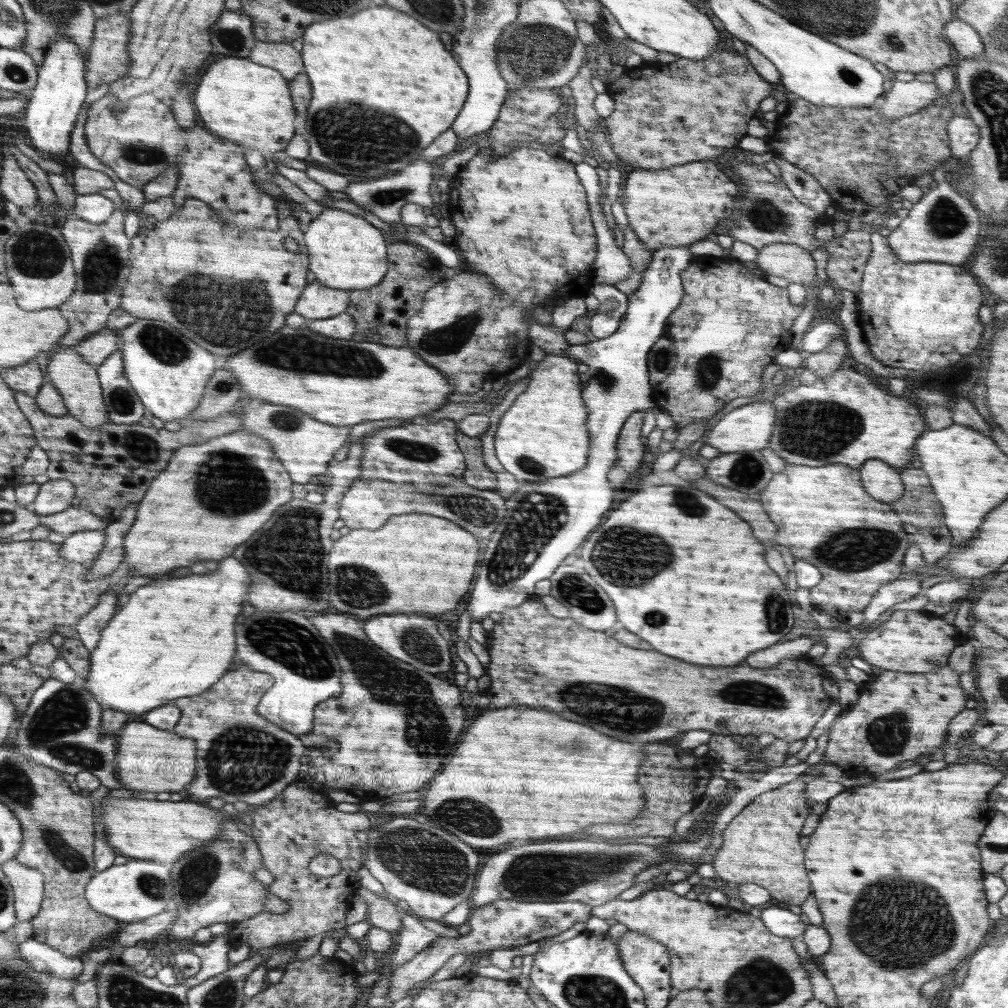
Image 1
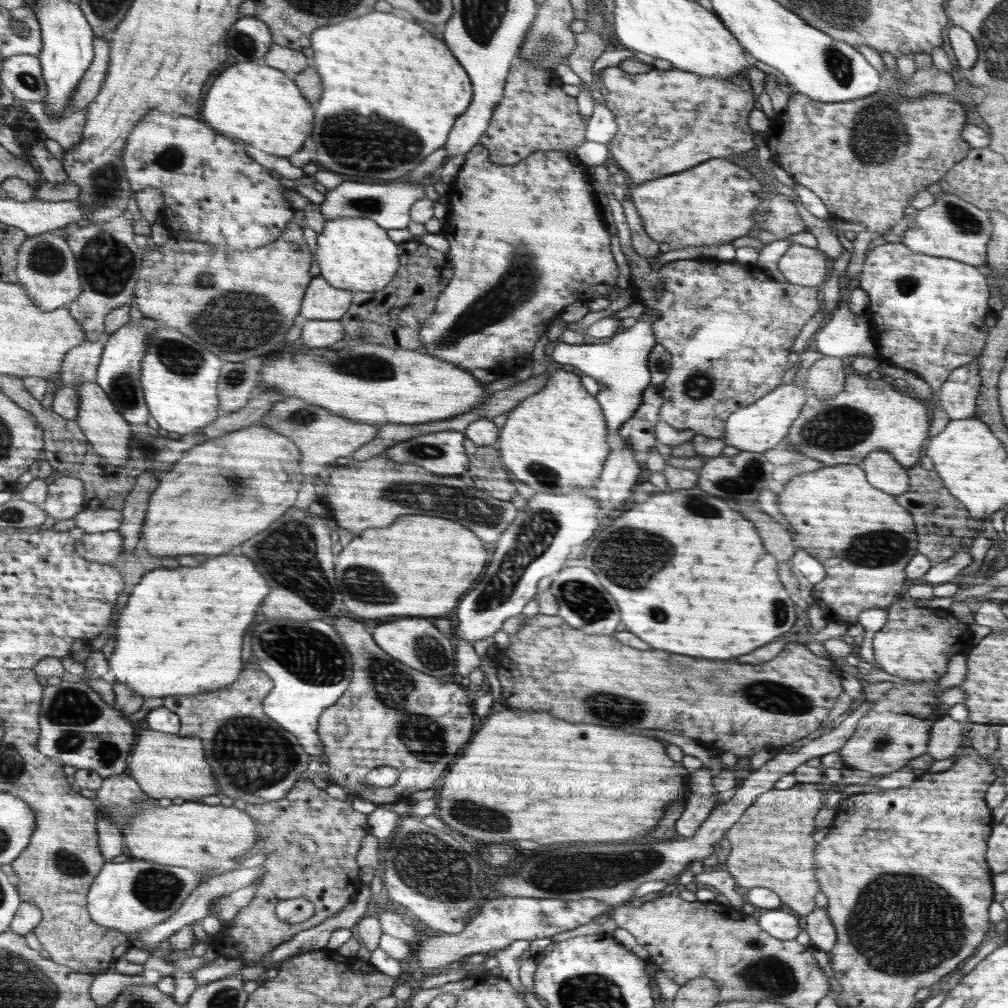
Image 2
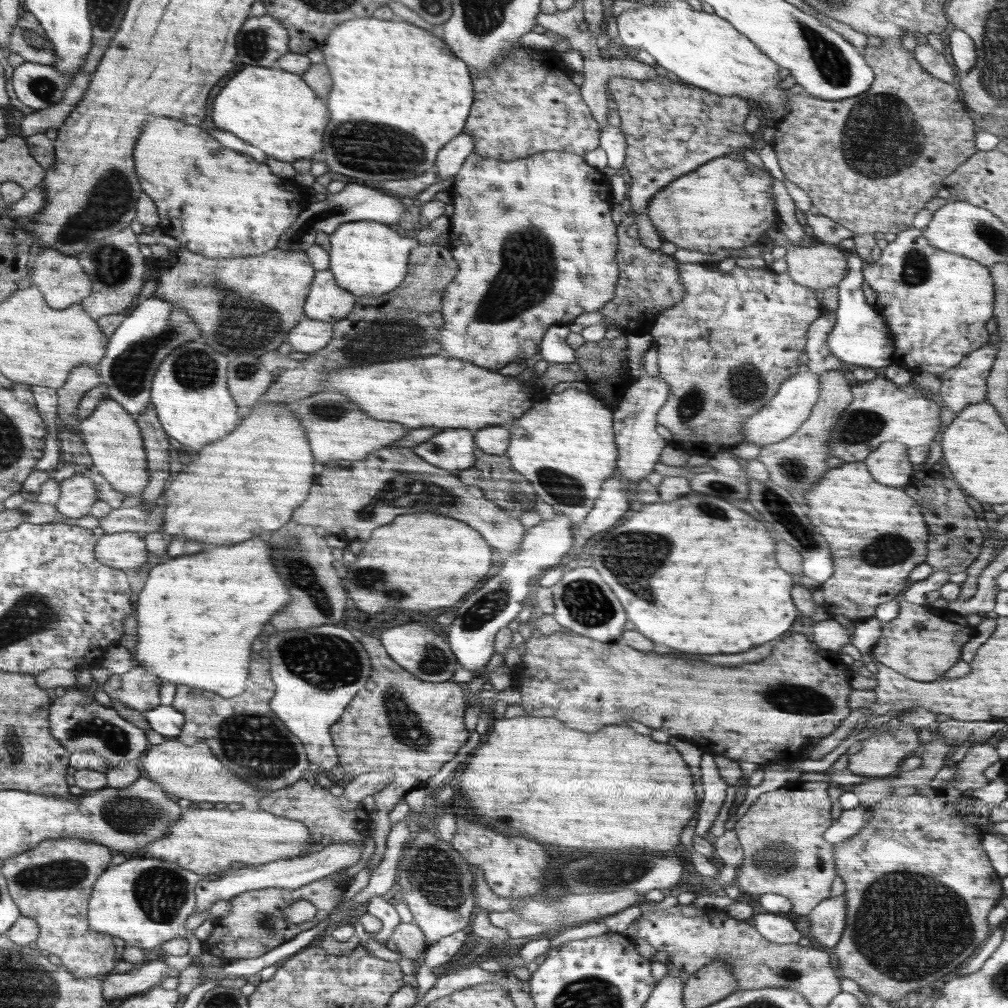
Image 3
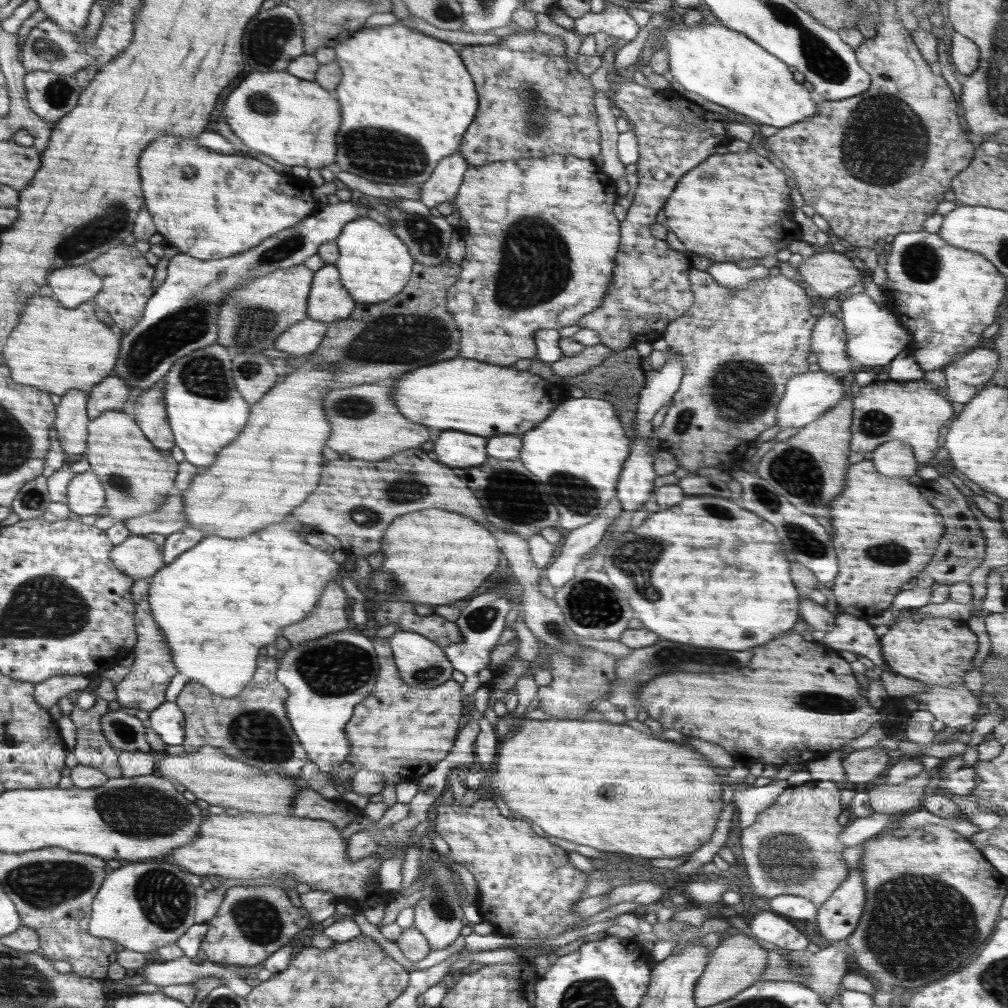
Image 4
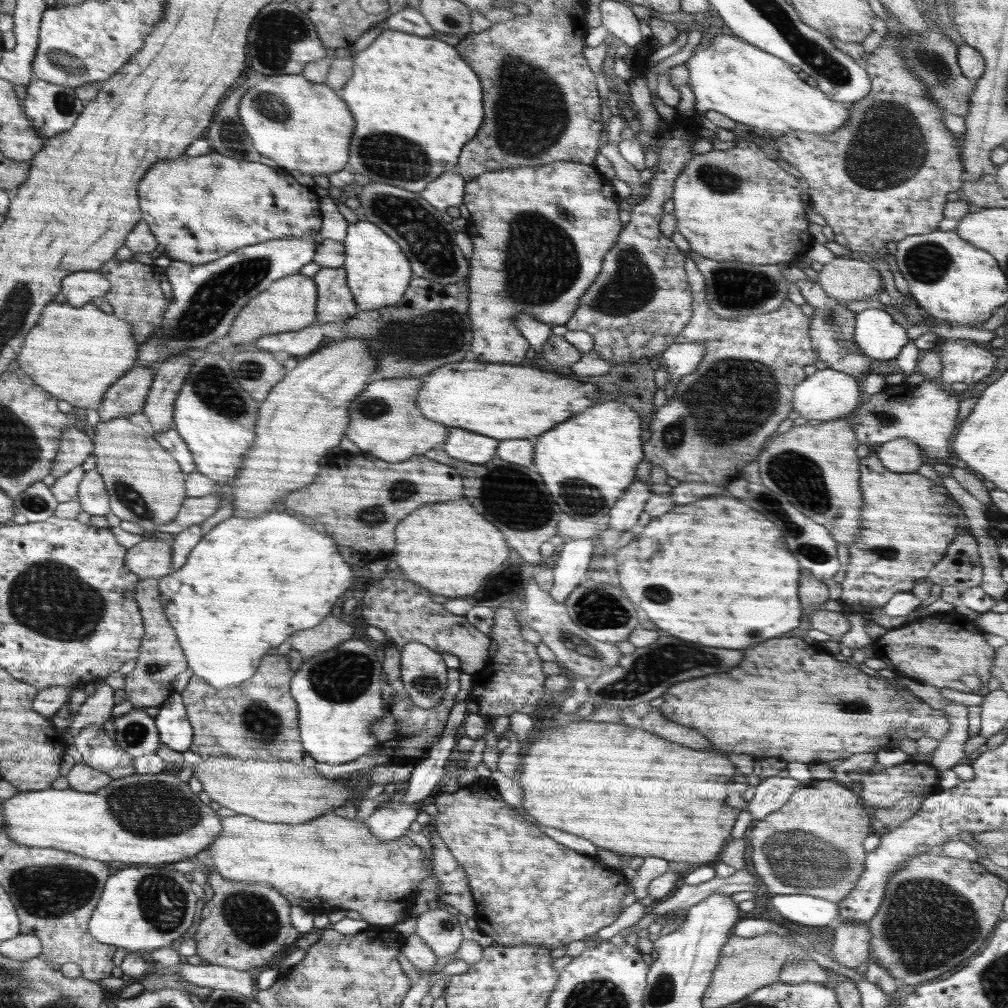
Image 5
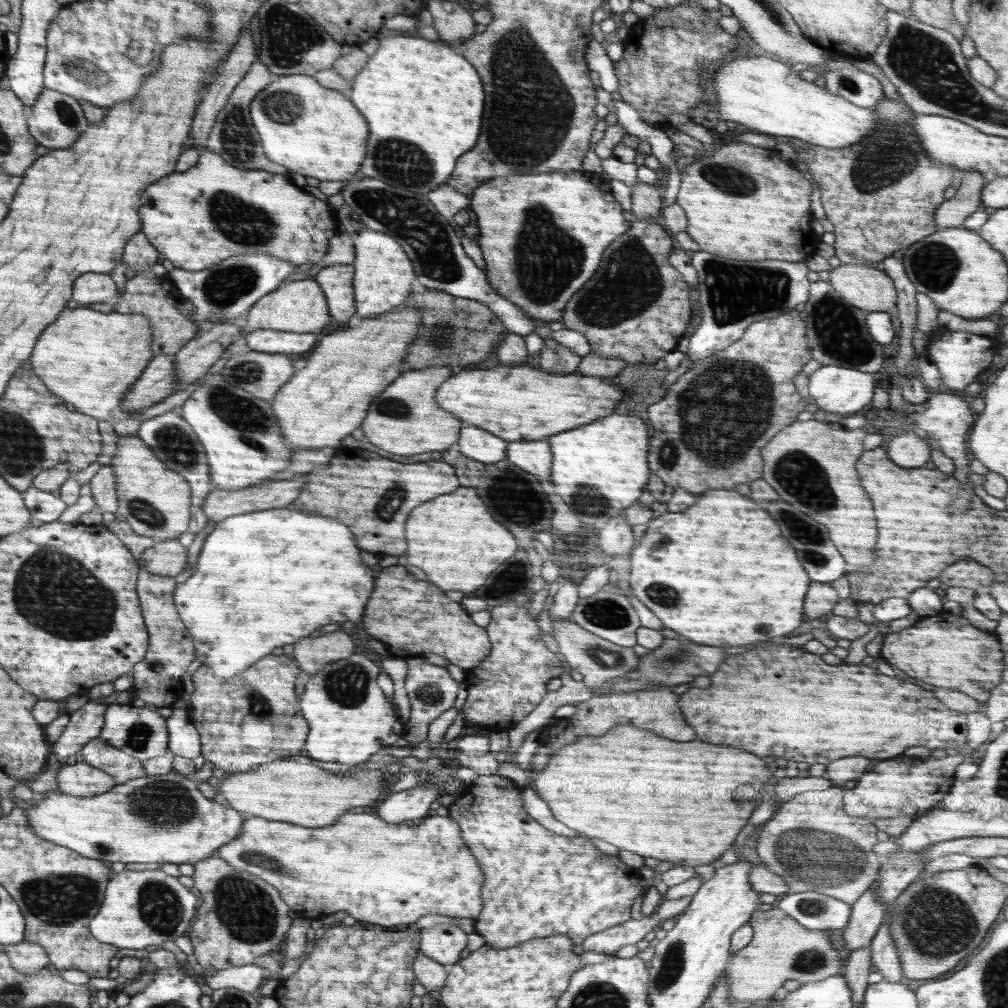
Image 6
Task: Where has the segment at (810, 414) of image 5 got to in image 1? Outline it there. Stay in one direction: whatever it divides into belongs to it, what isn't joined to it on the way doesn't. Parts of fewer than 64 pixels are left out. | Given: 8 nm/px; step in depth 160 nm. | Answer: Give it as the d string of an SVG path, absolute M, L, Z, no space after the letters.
M756 401L733 409L708 432L708 445L722 453L762 450L769 446L777 410L770 401Z

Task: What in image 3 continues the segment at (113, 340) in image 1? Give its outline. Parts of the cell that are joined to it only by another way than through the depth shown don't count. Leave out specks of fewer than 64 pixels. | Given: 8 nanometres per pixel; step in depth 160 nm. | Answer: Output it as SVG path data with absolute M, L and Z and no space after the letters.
M82 364L70 374L64 387L57 390L57 418L62 427L77 430L80 424L77 415L78 401L92 388L101 386L101 378L97 374L98 367Z

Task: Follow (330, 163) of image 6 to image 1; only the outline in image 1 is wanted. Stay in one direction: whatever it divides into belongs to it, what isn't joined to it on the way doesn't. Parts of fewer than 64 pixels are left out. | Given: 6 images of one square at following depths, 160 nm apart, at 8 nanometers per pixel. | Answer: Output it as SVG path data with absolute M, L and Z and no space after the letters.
M222 56L218 62L212 64L212 70L204 74L200 80L200 88L196 88L196 98L192 98L201 125L214 135L226 138L243 146L246 150L254 149L262 153L267 159L273 157L274 152L282 152L295 135L294 118L297 112L287 81L277 70L260 66L250 58L234 58Z

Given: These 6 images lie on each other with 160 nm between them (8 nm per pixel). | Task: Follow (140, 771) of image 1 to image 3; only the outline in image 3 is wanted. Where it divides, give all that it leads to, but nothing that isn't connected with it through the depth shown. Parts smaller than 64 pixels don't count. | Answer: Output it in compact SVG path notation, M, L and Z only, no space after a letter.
M166 740L158 745L150 745L138 760L142 775L154 779L163 786L168 796L173 794L179 798L187 798L192 802L224 802L230 804L247 804L249 810L258 808L257 802L268 792L257 789L252 783L236 776L219 758L208 748L208 744L198 742L180 744L176 740Z

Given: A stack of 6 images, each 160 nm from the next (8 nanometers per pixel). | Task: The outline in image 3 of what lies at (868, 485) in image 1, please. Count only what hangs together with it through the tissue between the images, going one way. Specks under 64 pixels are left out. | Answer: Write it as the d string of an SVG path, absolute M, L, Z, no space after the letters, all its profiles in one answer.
M898 441L882 443L863 460L872 478L886 486L904 487L915 470L909 459L907 446Z

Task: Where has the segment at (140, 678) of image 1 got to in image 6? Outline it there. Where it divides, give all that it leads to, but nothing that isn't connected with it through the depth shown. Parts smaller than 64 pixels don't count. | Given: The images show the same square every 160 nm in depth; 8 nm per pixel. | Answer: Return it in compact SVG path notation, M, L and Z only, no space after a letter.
M260 510L248 514L238 514L225 518L222 522L216 523L211 533L206 537L198 561L196 562L196 571L192 573L190 578L176 585L174 589L174 602L176 610L182 619L183 625L189 630L190 638L194 643L195 654L202 665L211 666L214 676L220 678L234 677L235 674L246 670L258 662L261 658L268 656L270 652L279 652L274 648L280 648L284 644L296 644L300 638L310 636L314 630L326 626L326 624L342 624L346 620L356 622L360 620L364 606L370 598L370 594L374 592L374 572L370 566L366 566L360 558L360 548L356 546L356 538L352 536L352 532L348 530L348 526L344 526L338 520L332 518L324 518L324 516L312 516L312 514L304 514L298 510Z

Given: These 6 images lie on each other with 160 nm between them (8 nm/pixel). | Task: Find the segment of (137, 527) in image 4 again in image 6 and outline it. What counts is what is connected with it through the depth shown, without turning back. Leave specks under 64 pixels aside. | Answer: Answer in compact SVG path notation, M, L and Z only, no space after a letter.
M300 474L290 480L270 481L238 491L212 491L202 505L203 511L209 521L218 523L238 514L284 508L298 498L304 482L306 474Z

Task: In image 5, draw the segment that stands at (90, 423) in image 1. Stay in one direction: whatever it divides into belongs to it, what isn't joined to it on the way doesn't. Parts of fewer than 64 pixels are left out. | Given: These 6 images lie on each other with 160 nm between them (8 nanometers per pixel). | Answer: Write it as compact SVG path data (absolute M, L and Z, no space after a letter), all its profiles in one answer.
M126 416L124 418L112 418L107 422L99 422L94 427L93 442L95 446L92 454L96 456L95 469L103 478L112 514L121 520L134 522L136 526L151 531L159 530L159 526L175 520L180 513L184 500L188 497L184 486L186 475L171 451L157 439L149 436L142 428L132 424Z

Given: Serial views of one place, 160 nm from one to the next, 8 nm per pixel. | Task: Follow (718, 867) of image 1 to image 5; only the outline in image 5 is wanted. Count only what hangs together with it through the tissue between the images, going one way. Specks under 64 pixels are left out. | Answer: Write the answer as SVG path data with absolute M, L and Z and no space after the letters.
M822 780L814 786L792 793L790 800L776 812L752 823L752 862L758 878L772 894L807 894L840 903L856 887L864 873L864 839L873 832L871 812L859 803L852 790L834 780Z

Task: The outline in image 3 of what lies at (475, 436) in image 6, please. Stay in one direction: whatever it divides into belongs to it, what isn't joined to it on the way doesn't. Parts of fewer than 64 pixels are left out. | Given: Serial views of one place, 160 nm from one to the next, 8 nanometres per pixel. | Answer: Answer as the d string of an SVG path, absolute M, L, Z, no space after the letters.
M446 429L412 448L420 458L438 468L461 472L475 461L474 436L468 430Z

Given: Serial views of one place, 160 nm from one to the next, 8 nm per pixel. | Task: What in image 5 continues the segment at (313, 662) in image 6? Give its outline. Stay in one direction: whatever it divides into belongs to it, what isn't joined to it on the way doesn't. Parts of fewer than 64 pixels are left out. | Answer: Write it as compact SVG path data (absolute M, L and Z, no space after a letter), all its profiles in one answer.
M328 616L324 622L320 622L320 626L312 630L296 632L286 642L306 658L322 654L352 639L353 630L349 623L346 624L334 616Z

